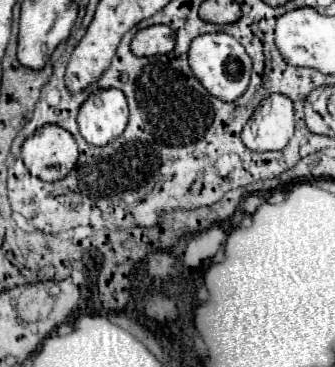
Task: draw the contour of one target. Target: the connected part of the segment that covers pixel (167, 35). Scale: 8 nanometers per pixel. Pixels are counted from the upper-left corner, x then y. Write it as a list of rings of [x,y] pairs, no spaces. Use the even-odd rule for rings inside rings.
[[[151,25],[147,29],[141,29],[131,41],[131,51],[139,57],[163,55],[173,51],[173,47],[175,47],[175,35],[167,25]]]

